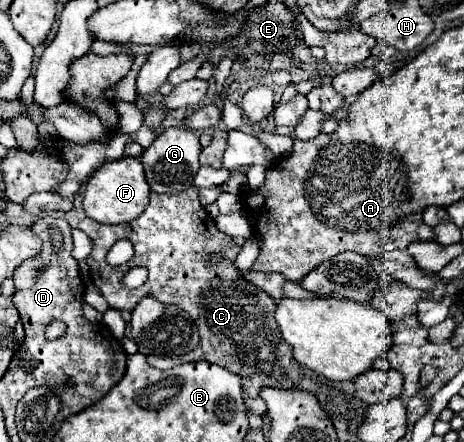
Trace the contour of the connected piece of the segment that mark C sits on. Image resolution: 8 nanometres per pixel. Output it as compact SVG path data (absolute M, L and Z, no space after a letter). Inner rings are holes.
M188 187L178 195L152 193L146 211L132 223L112 227L96 223L94 219L84 219L78 229L84 231L92 241L92 253L86 259L90 277L110 307L132 311L144 295L152 295L160 303L176 305L194 317L200 331L200 345L182 359L150 365L156 365L158 369L170 369L190 361L216 363L240 375L244 409L246 413L254 413L258 417L264 415L264 403L258 397L262 387L292 389L302 379L302 367L292 357L292 347L288 347L288 343L284 343L284 339L280 339L276 333L278 325L262 323L254 327L254 321L276 321L276 303L272 303L268 293L248 283L236 269L232 261L236 257L236 243L232 237L216 231L214 219L198 201L196 187ZM122 237L132 241L134 257L126 265L112 267L106 261L106 253L116 243L116 239ZM212 253L222 255L224 261L208 263L206 257ZM132 267L148 269L148 281L138 289L126 289L122 285L122 275Z

